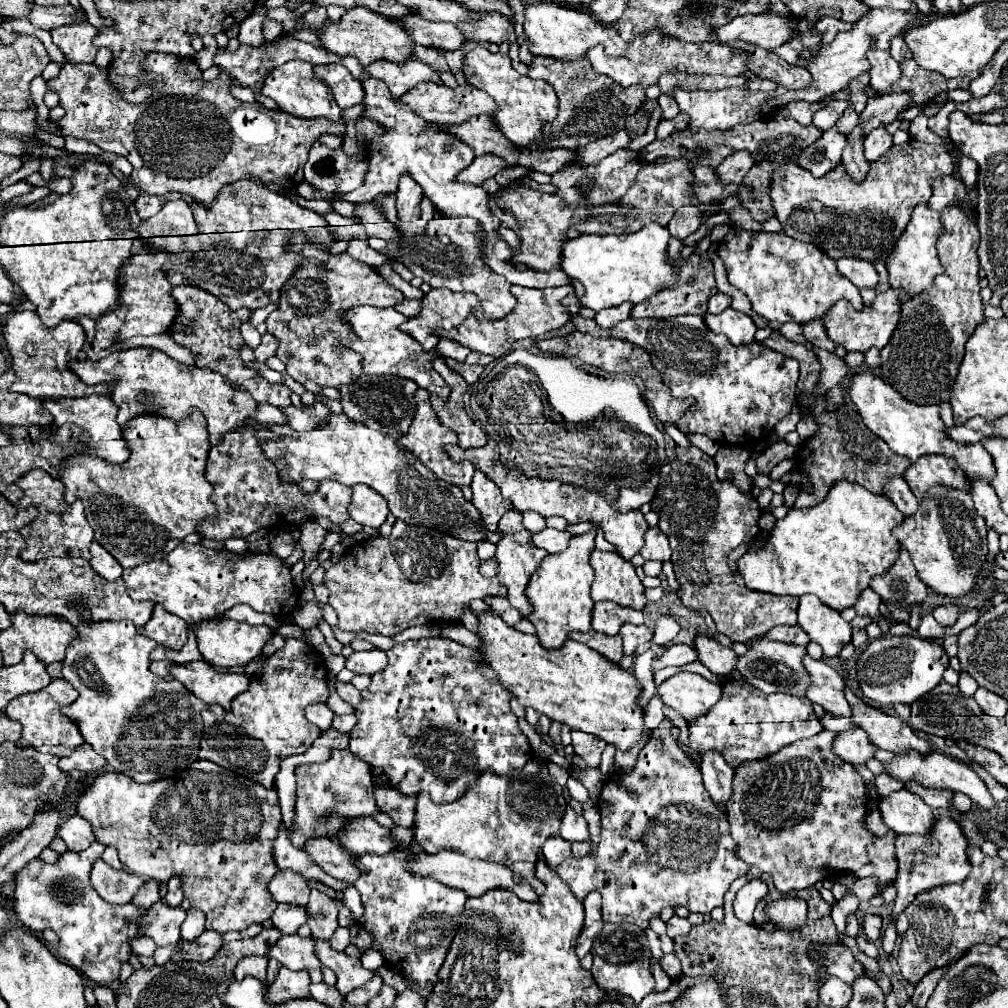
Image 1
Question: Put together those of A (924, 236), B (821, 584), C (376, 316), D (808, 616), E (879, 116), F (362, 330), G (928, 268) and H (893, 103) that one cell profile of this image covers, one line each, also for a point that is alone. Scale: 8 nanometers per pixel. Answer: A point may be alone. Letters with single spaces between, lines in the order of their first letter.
A G
B
C F
D
E H

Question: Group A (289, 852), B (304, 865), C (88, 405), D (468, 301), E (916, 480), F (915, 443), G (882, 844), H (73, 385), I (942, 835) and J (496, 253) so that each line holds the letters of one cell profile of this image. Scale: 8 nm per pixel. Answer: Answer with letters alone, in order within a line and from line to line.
A B
C
D
E
F
G
H
I
J

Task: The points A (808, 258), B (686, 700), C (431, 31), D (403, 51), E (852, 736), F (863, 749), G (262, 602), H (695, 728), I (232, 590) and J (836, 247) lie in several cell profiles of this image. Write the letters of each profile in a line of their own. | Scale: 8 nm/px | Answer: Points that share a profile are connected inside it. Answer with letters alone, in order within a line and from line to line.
A
B
C
D
E F
G I
H
J

